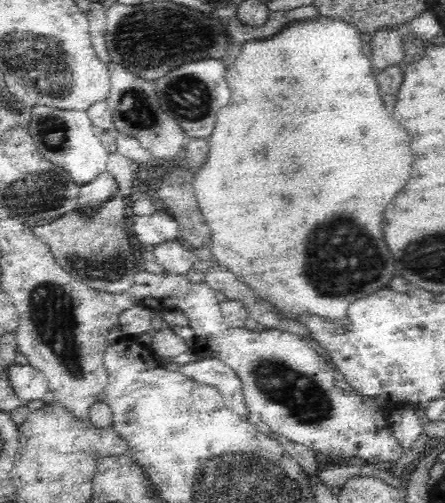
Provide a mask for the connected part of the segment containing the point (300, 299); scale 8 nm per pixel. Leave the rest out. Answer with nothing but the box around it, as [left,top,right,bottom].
[194,16,413,330]

